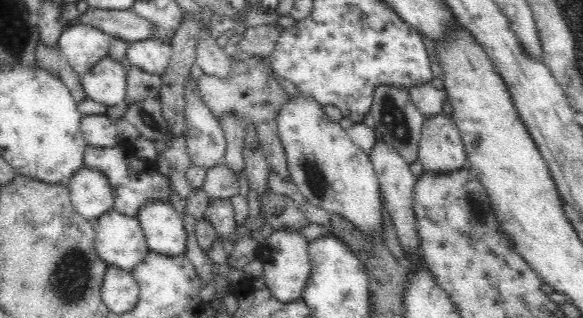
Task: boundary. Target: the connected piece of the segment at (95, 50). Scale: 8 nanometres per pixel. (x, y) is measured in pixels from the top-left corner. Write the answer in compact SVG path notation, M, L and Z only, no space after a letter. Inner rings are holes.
M82 22L72 26L66 24L59 34L57 46L65 58L68 58L70 68L82 75L107 56L110 35Z

